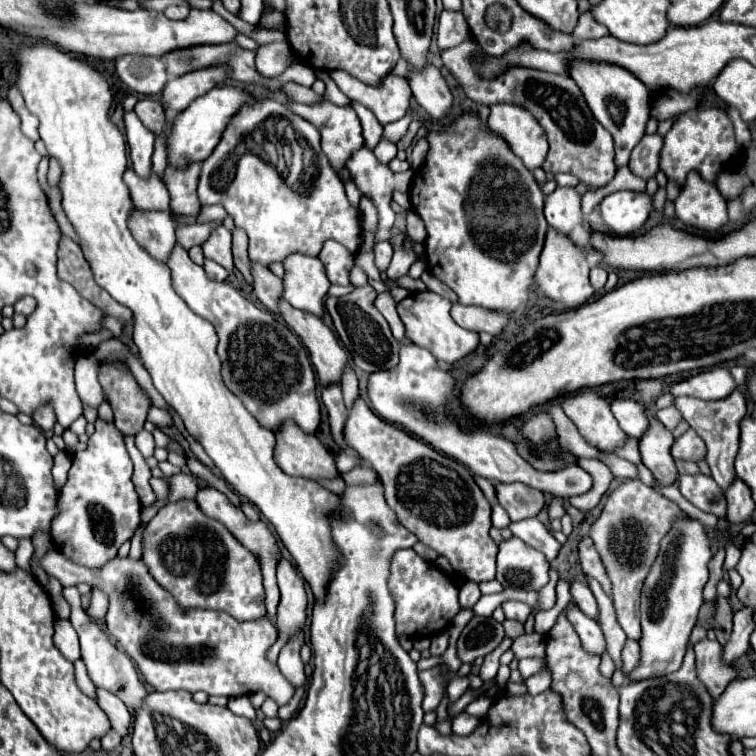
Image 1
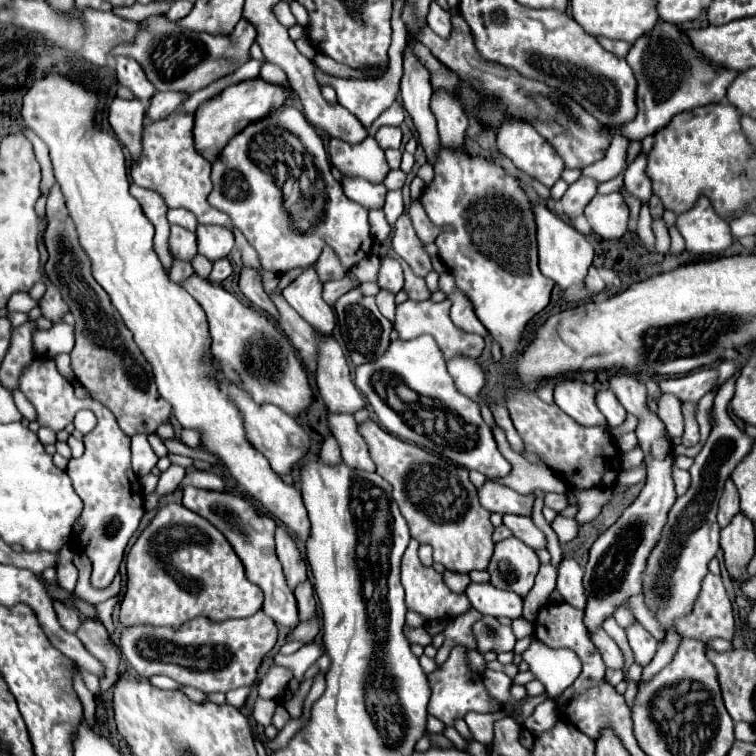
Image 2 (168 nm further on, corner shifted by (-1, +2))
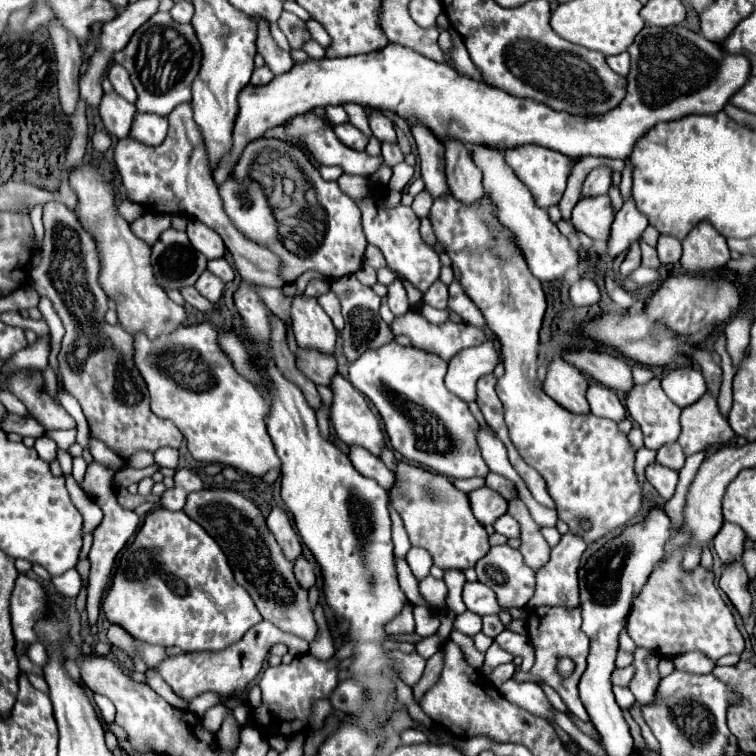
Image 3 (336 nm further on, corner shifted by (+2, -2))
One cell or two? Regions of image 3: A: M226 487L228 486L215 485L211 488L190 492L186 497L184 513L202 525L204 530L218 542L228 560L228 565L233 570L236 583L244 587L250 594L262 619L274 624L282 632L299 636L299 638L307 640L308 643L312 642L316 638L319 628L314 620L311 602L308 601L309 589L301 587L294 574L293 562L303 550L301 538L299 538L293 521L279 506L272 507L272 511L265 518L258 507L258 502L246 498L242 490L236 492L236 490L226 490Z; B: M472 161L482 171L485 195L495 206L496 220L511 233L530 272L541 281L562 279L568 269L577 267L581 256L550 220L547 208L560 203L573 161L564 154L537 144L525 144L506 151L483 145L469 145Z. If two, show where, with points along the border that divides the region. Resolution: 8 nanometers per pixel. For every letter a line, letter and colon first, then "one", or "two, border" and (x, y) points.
A: two, border (266, 518), (267, 528), (272, 533), (283, 554), (292, 562)
B: two, border (503, 151), (507, 165), (529, 190), (535, 203), (539, 207), (546, 209)

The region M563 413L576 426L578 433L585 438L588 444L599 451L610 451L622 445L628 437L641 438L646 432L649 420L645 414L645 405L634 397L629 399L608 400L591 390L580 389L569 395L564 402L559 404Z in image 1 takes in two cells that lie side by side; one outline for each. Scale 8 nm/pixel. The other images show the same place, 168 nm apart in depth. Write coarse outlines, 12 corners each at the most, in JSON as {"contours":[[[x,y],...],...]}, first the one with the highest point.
{"contours":[[[580,389],[559,404],[588,444],[622,445],[610,400]],[[634,397],[610,400],[623,433],[646,432],[645,405]]]}

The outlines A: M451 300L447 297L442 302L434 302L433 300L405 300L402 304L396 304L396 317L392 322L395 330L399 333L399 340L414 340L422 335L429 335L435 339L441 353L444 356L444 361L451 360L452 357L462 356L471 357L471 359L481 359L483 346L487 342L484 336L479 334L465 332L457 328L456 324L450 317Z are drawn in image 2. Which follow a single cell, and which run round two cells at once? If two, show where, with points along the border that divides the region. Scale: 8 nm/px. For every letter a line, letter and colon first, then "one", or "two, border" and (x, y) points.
A: one

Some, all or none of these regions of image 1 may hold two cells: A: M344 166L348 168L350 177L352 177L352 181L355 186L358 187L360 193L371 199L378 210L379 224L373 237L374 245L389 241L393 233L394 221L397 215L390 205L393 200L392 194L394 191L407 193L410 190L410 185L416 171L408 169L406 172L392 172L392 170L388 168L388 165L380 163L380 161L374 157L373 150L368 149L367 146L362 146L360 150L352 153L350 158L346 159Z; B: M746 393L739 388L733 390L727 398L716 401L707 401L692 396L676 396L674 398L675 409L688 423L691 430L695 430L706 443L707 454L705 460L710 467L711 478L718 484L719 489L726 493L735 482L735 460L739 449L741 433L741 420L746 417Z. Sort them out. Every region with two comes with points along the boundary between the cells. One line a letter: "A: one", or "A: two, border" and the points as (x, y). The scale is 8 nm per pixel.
A: one
B: one

